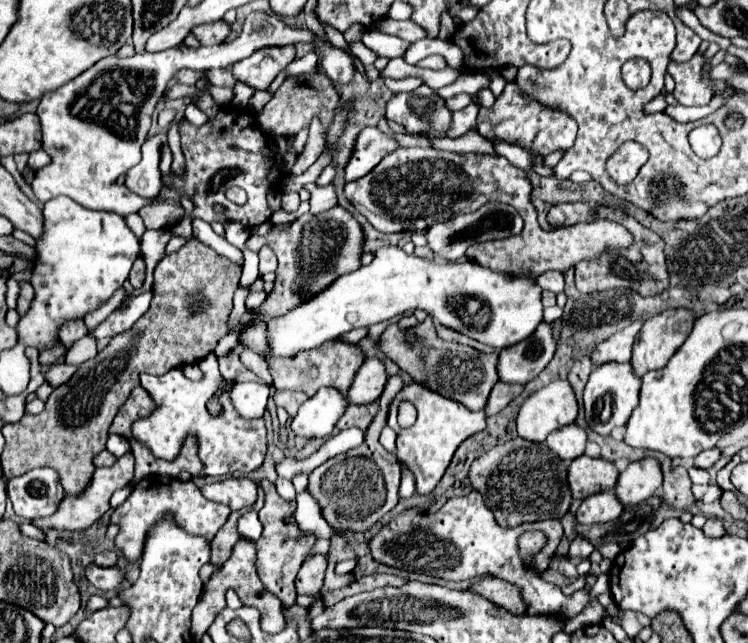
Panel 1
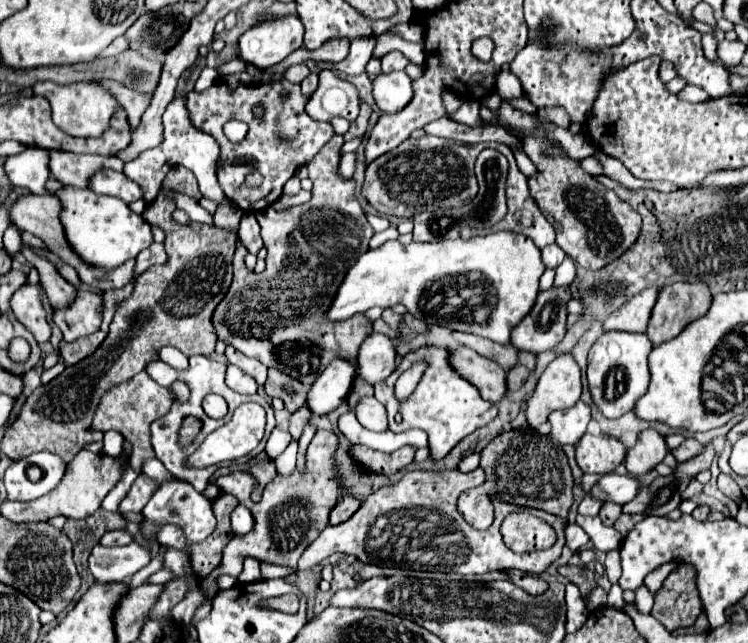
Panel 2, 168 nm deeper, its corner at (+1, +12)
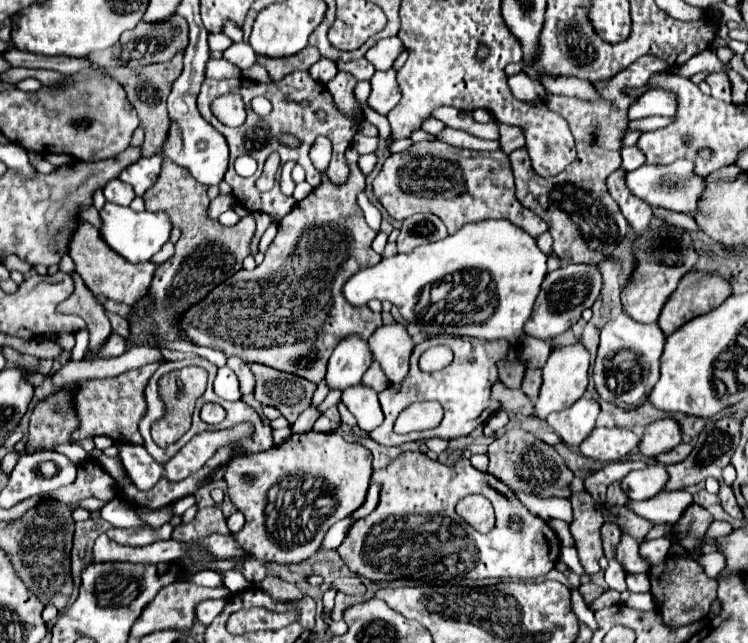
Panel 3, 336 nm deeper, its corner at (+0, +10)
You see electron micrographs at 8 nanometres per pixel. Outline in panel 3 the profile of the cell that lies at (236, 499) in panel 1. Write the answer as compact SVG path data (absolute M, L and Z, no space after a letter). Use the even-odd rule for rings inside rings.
M316 432L294 434L280 446L272 446L272 450L236 458L228 464L224 480L228 484L228 496L234 502L234 506L244 514L246 524L238 534L232 536L246 554L256 556L262 562L300 564L318 550L324 534L334 522L350 516L356 508L362 506L370 484L370 476L372 454L358 442L348 442L334 432L320 436ZM242 474L254 476L254 482L246 484L242 480Z

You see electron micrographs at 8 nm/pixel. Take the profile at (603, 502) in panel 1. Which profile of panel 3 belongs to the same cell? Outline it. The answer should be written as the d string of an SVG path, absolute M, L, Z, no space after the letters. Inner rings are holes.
M648 466L644 470L634 470L628 476L624 476L622 486L624 486L628 498L638 502L638 500L648 500L648 498L656 496L662 490L666 480L668 480L668 476L666 476L664 466Z

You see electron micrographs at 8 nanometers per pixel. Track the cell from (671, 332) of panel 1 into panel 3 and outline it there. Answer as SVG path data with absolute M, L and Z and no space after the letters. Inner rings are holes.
M686 274L664 304L658 318L658 326L664 336L670 336L688 320L718 308L730 294L732 292L728 282L724 282L724 278L720 278L718 274Z

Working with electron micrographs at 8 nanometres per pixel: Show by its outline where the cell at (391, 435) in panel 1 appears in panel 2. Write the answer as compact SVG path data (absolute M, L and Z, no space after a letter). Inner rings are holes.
M375 396L359 400L359 404L353 408L353 412L365 428L375 430L375 432L387 430L387 410L383 408L383 404L379 404L375 400Z

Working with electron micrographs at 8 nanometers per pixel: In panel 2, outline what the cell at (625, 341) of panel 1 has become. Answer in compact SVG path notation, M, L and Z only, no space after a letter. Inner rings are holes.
M649 286L643 292L639 292L637 296L633 296L633 300L629 300L627 304L623 304L621 308L617 308L605 322L605 330L623 330L623 332L645 332L647 330L647 322L651 316L651 310L655 306L659 288Z

